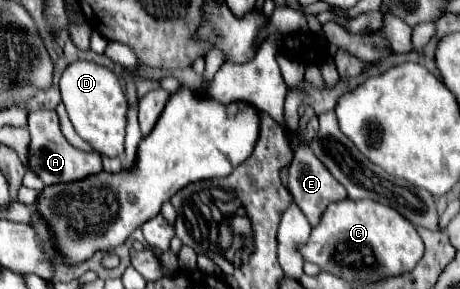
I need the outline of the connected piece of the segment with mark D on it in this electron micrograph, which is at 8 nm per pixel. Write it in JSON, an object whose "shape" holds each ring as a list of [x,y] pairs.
{"shape":[[[76,61],[66,67],[60,79],[62,101],[70,115],[76,133],[88,141],[94,151],[106,157],[124,157],[124,137],[126,137],[126,113],[128,101],[120,85],[118,75],[94,61]]]}

